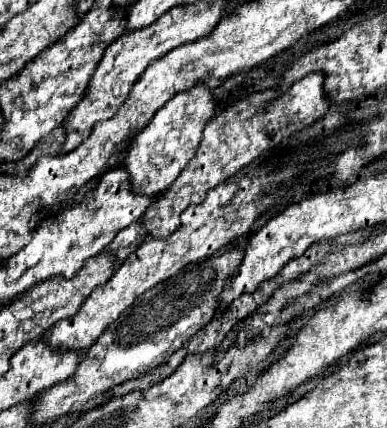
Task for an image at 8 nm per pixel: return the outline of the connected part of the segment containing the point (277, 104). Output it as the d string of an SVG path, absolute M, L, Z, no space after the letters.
M310 74L296 82L290 90L282 92L280 98L274 96L274 92L256 92L248 96L246 100L240 100L214 116L204 130L202 142L194 154L194 158L188 162L188 166L182 170L178 180L164 192L164 196L156 198L154 204L148 206L148 210L142 214L142 228L148 232L150 238L162 240L168 238L178 226L180 226L180 214L192 206L200 204L206 196L206 192L232 174L236 174L240 168L248 166L258 156L266 154L280 142L288 140L294 132L302 130L316 118L324 116L330 108L330 102L322 94L322 74Z

